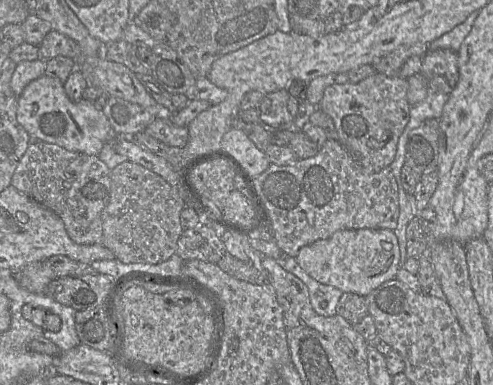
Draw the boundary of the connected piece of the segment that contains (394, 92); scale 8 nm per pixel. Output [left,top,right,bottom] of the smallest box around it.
[317,72,412,171]

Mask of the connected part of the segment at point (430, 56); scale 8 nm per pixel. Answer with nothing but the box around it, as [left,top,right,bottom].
[420,49,459,94]

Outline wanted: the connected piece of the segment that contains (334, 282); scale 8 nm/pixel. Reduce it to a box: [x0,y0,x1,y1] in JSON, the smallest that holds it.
[296,229,400,297]

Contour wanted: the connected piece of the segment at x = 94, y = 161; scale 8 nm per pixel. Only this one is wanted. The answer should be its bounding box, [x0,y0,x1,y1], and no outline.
[11,141,110,245]

